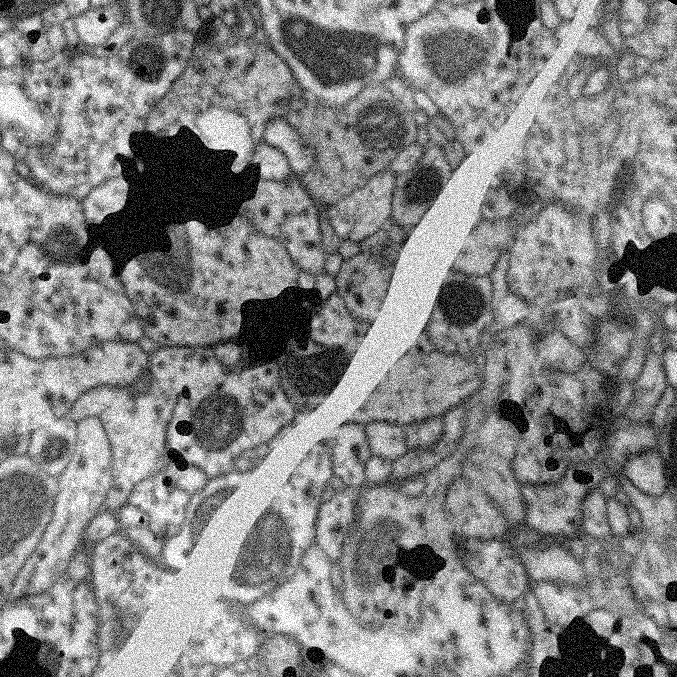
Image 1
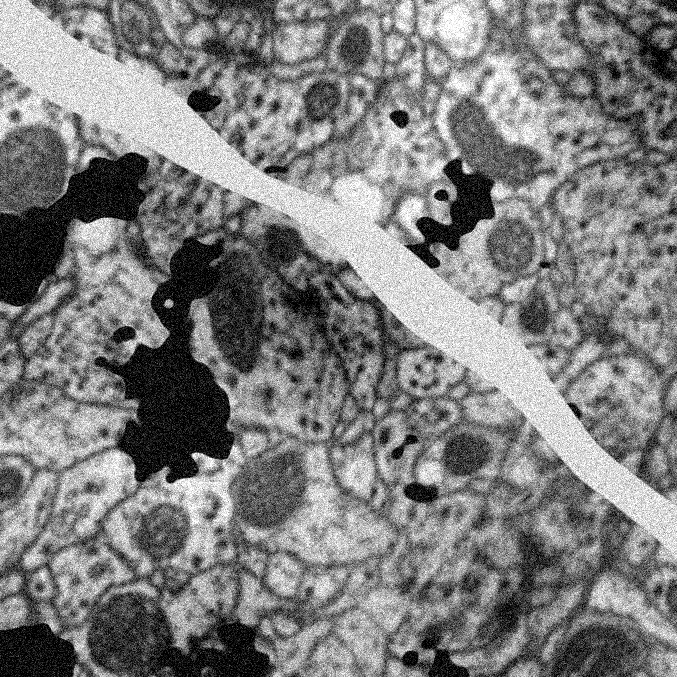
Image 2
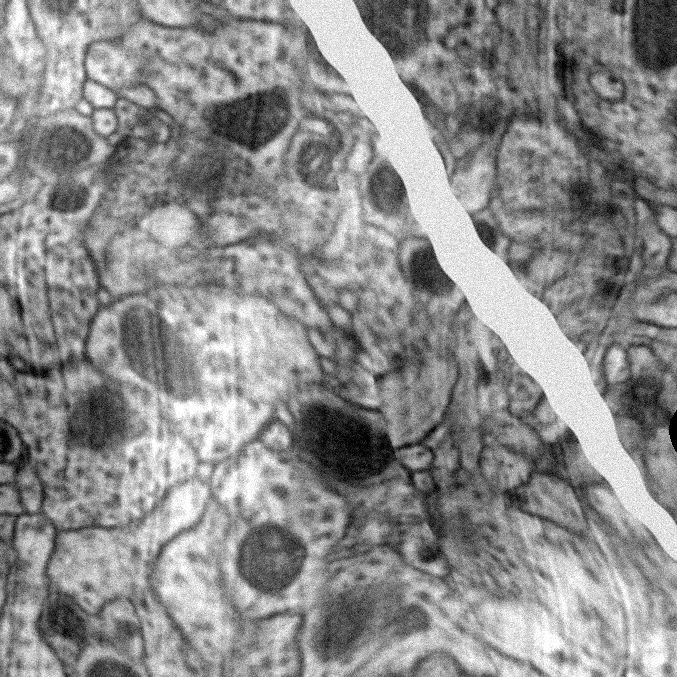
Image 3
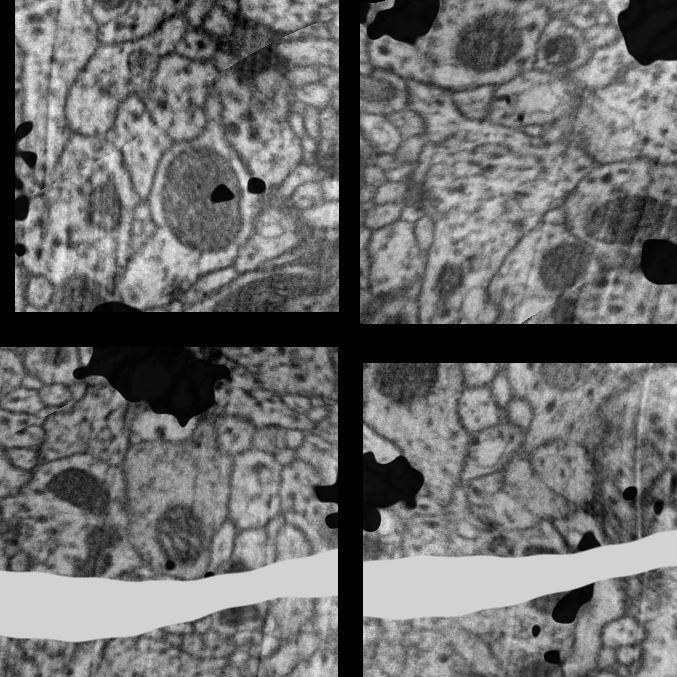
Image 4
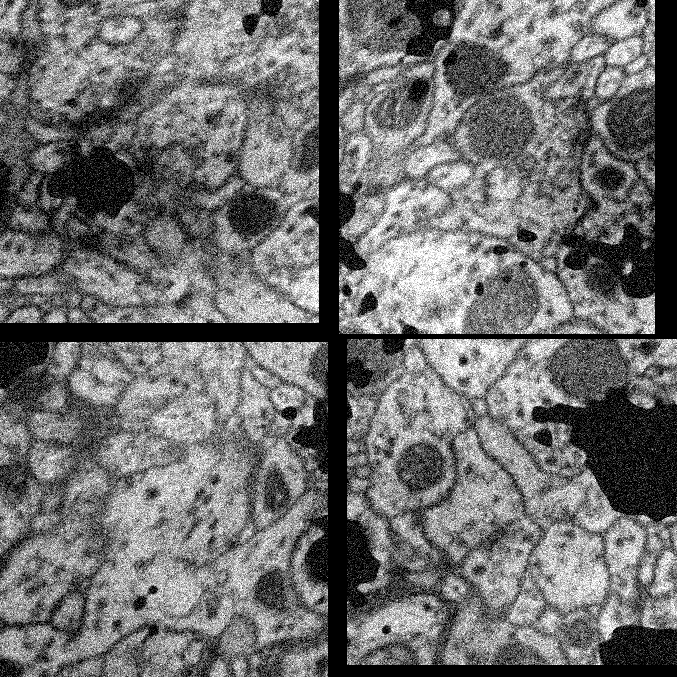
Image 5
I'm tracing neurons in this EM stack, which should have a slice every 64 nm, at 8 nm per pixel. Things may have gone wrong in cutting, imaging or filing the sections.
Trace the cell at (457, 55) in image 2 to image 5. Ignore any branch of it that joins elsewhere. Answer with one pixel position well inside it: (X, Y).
(627, 18)

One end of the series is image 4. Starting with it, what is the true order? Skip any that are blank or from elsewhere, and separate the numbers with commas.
4, 2, 1, 3, 5

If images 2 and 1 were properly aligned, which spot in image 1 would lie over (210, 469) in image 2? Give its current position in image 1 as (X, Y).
(181, 368)

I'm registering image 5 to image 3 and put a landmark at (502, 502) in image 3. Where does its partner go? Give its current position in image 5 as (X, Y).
(190, 454)

